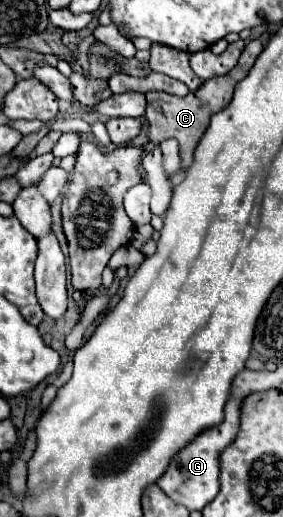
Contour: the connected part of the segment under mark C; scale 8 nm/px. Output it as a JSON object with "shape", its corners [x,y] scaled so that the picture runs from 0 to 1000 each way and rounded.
{"shape":[[[887,79],[866,99],[845,110],[845,122],[823,130],[816,141],[781,145],[781,149],[753,149],[739,157],[717,161],[717,168],[703,168],[703,176],[668,176],[668,184],[654,188],[625,188],[604,180],[576,180],[576,176],[541,176],[519,180],[519,211],[512,211],[512,226],[519,226],[519,242],[512,242],[512,257],[527,265],[527,273],[541,277],[569,277],[576,269],[625,269],[633,273],[633,304],[640,304],[640,327],[661,327],[682,315],[682,288],[696,284],[717,253],[739,242],[739,230],[753,219],[795,211],[809,203],[809,195],[823,191],[823,172],[830,164],[880,141],[880,133],[894,130],[901,114],[915,110],[915,103],[929,99],[922,79]]]}

